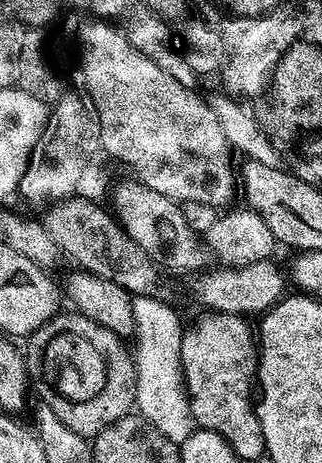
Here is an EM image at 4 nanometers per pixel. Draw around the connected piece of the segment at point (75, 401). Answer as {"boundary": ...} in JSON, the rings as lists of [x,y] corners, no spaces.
{"boundary":[[[70,313],[56,314],[26,339],[27,376],[40,398],[47,399],[49,408],[57,412],[57,420],[61,420],[65,428],[73,428],[73,432],[91,440],[109,424],[132,413],[135,406],[135,358],[123,347],[126,346],[124,339],[109,332],[109,328],[89,320],[81,313]]]}

